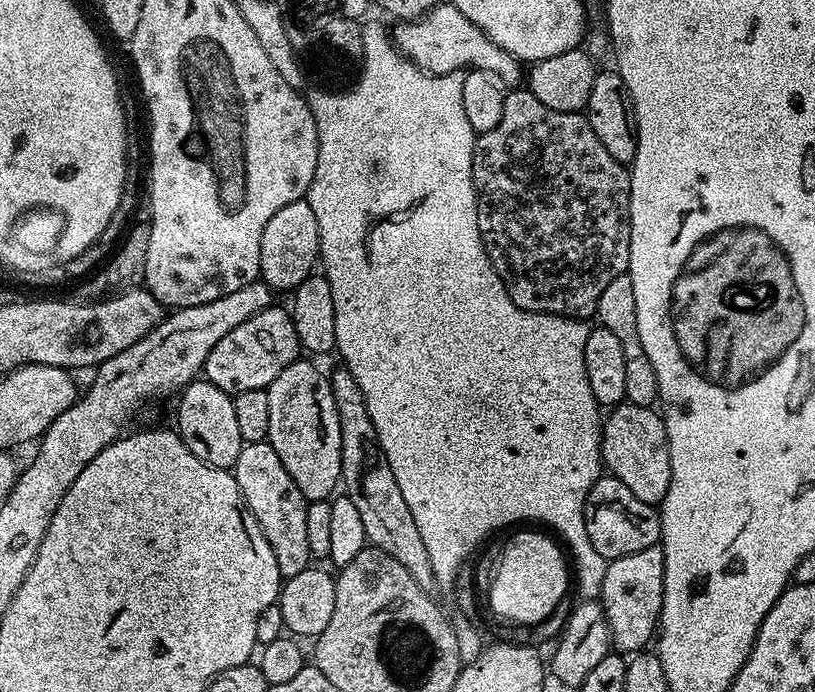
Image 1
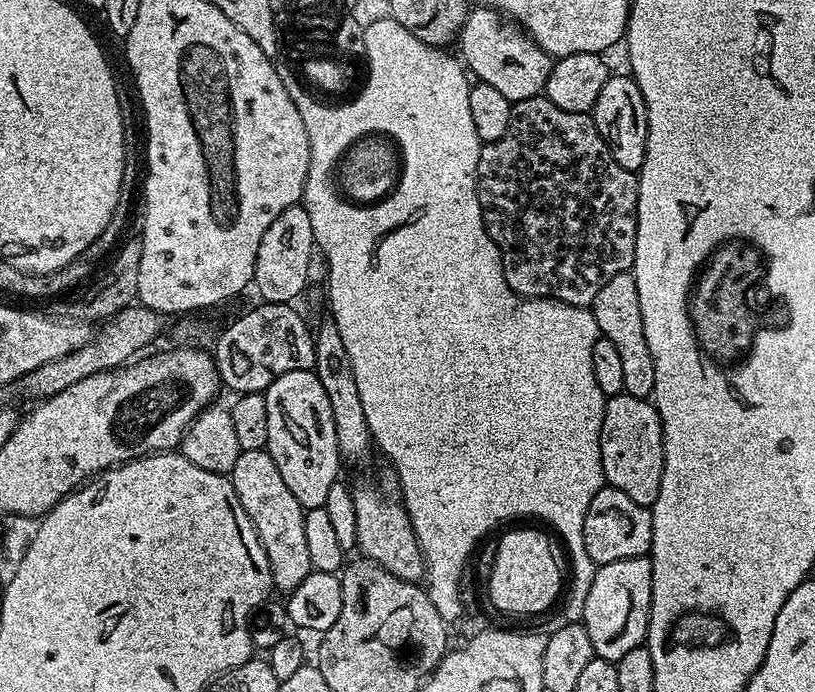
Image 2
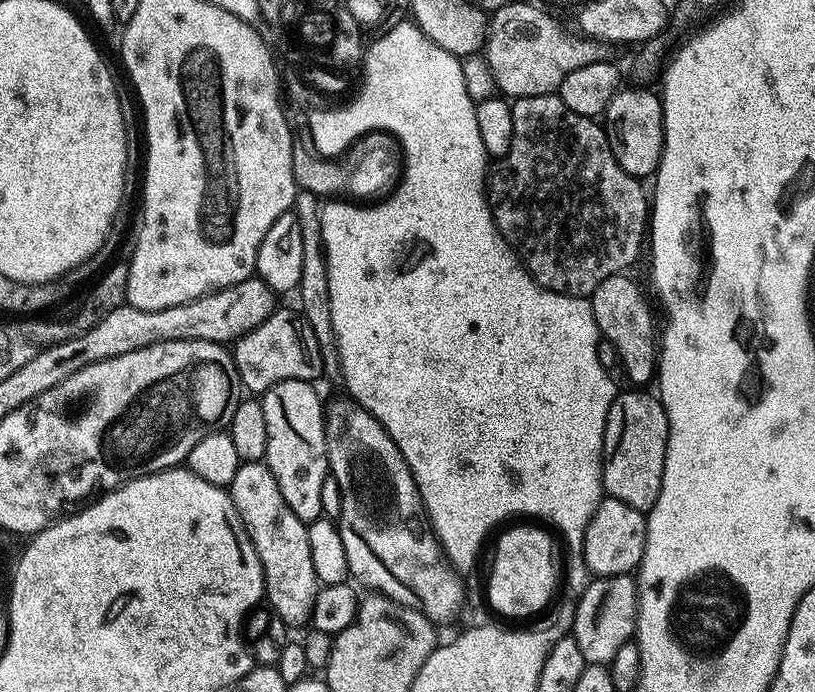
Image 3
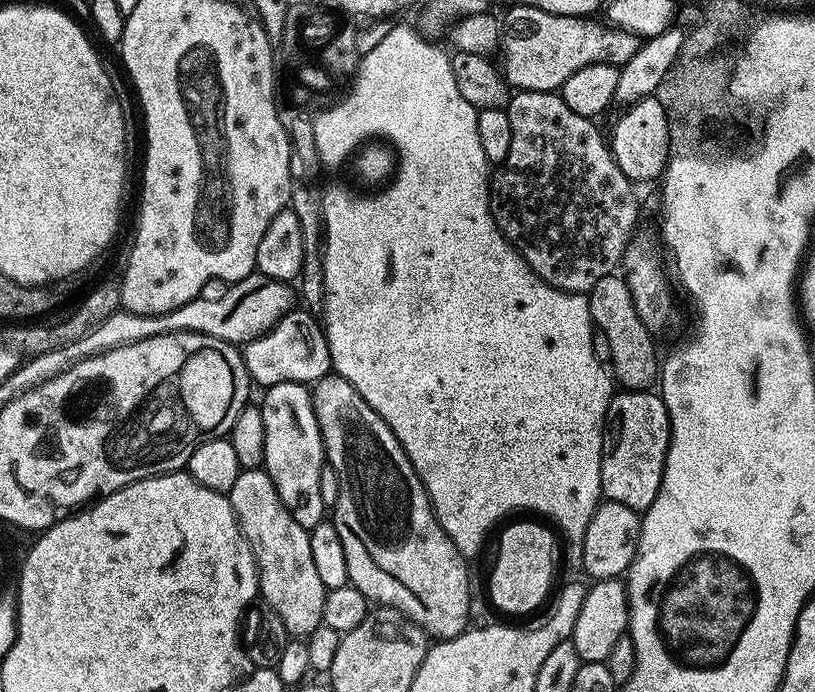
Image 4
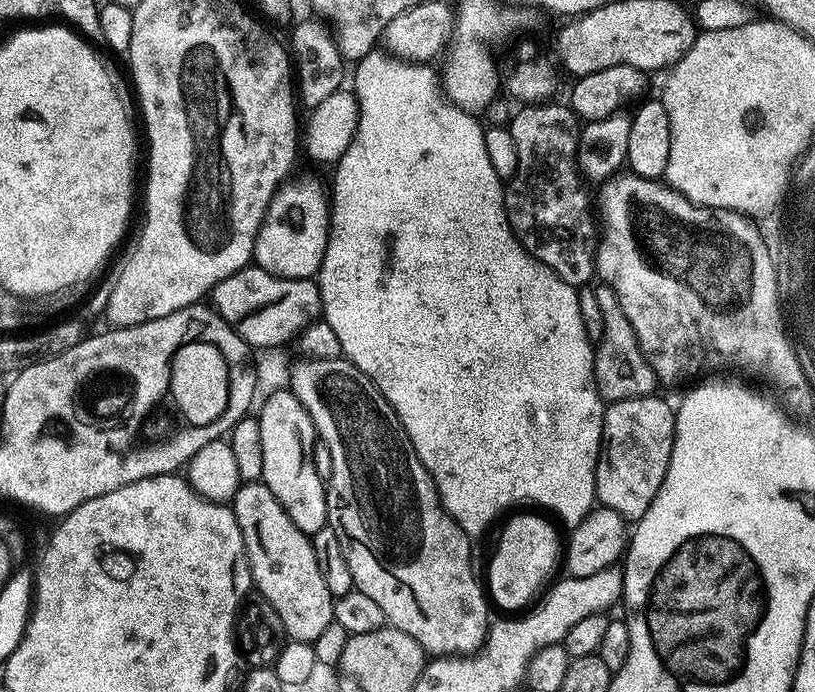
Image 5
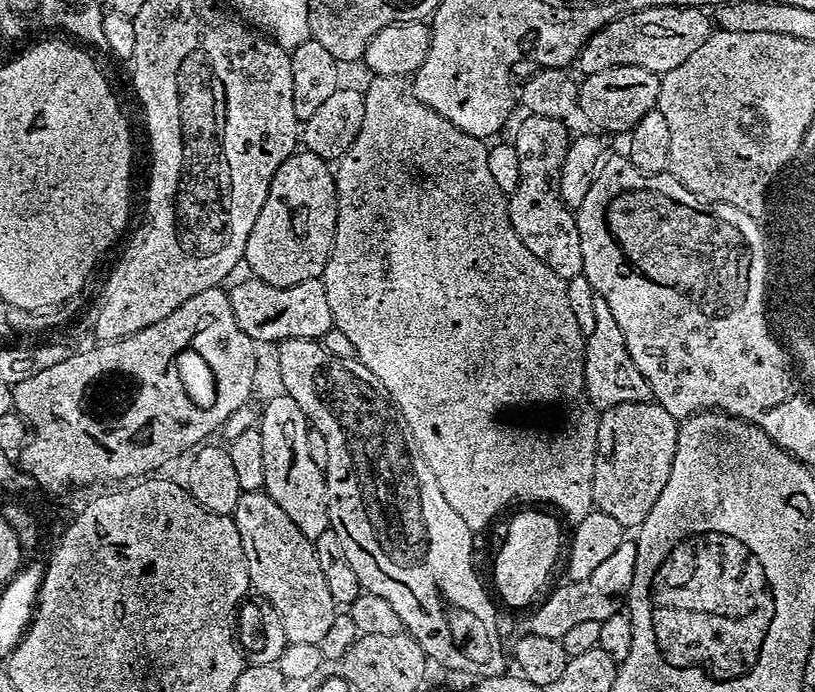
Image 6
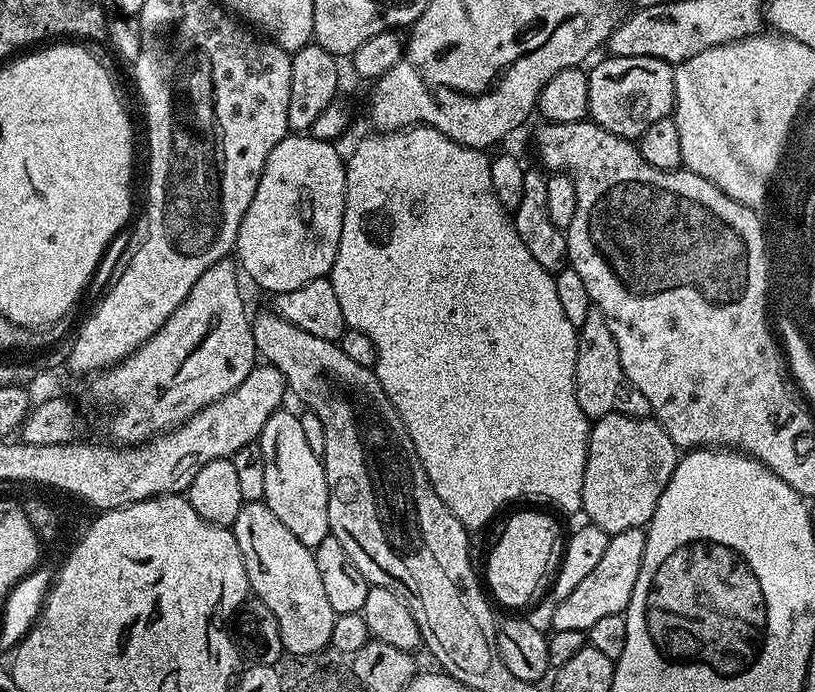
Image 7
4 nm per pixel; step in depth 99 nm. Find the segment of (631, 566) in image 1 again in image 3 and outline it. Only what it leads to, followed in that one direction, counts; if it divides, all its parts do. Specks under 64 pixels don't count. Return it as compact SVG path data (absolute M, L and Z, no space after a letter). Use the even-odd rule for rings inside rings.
M631 575L602 576L593 579L575 601L570 635L582 650L585 665L609 665L619 648L636 635L636 612L640 609L640 589Z

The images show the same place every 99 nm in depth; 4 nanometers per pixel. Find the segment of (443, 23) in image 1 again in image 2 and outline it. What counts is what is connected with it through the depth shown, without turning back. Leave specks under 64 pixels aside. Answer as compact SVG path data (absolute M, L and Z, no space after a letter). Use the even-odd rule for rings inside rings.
M473 7L460 28L459 40L459 59L479 83L494 86L494 90L506 94L506 98L513 102L543 93L554 63L553 57L544 53L519 24L492 8Z

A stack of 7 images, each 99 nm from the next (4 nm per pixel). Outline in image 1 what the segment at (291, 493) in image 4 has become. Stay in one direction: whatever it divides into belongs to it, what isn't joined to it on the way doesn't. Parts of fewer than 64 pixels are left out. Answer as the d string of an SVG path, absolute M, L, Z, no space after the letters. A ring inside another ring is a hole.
M298 358L286 366L286 370L282 370L282 374L267 387L270 430L266 443L278 458L282 458L282 466L286 466L286 474L294 478L294 486L298 486L305 500L311 502L328 500L341 483L342 434L331 379L304 359Z

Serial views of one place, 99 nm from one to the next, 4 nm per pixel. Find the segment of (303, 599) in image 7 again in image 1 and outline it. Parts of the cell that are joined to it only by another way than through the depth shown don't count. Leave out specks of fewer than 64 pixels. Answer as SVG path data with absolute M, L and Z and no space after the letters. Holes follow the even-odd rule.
M266 442L245 444L238 454L234 475L250 514L254 514L266 542L270 542L270 550L274 550L274 562L278 562L281 577L302 574L302 570L309 568L313 559L310 542L306 542L306 510L309 501L305 500L302 490L294 486L294 478L286 474L282 458L278 458L278 454L274 454Z

